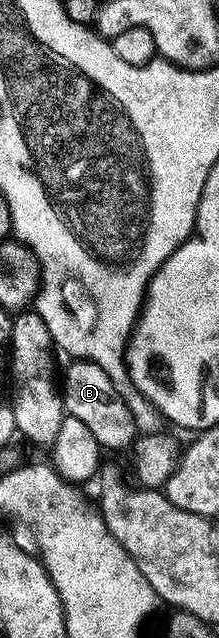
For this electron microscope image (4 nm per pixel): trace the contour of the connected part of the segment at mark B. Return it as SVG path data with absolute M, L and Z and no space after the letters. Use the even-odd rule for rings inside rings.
M75 359L70 362L66 368L66 377L63 380L61 377L60 380L60 395L65 415L80 418L80 422L84 422L84 426L88 426L88 430L92 430L92 438L96 438L99 448L103 450L109 450L109 448L129 449L133 445L136 439L136 425L130 414L130 407L126 405L126 399L118 392L112 378L108 378L108 374L104 374L101 366L93 364L90 360Z

